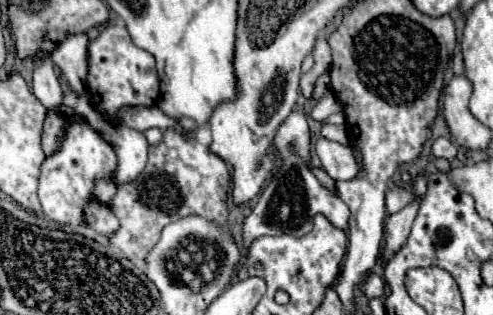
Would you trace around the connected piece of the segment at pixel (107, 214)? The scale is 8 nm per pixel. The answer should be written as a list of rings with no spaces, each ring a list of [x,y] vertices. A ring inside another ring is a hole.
[[[90,201],[86,205],[86,211],[84,211],[84,221],[86,225],[90,225],[94,231],[102,233],[102,235],[110,235],[112,231],[118,229],[118,219],[114,217],[114,213],[110,211],[108,205],[104,203],[98,203],[98,201]]]

